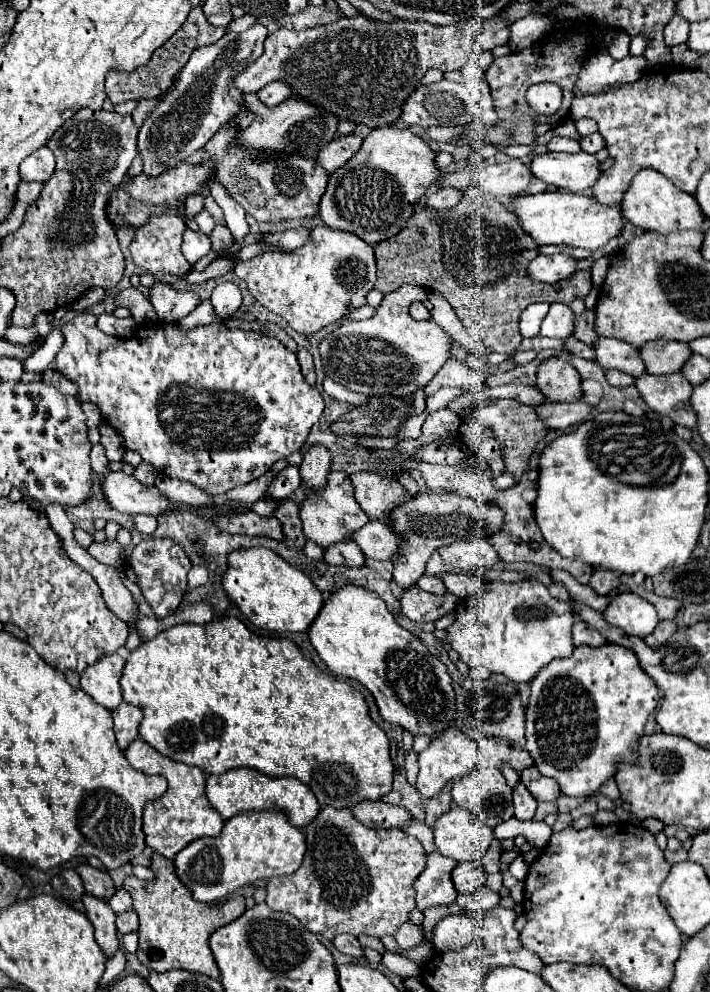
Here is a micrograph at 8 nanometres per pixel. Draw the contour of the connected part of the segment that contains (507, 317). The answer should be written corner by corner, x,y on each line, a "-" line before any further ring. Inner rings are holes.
463,198
457,206
447,210
431,210
429,206
419,206
409,218
407,226
389,240
383,240
375,246
377,262
377,282
375,290
381,294
393,292
403,284
417,284
423,288
433,288
439,292
455,310
467,334
477,334
483,340
487,352
513,354
521,344
523,336
519,334
519,316
533,302
565,302
569,304
575,296
585,298
591,286
591,272
577,272
577,286
561,286
531,282
525,278
525,266
531,258
537,256
537,244
517,226
515,218
497,198

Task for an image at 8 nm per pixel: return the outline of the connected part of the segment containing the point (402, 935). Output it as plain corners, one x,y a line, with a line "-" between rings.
405,922
403,926
399,926
399,930
395,930
393,938
395,938
395,942
399,944
399,948
397,948
399,952
411,950
411,948
415,948
417,944
421,944
421,940
423,940
423,930
421,930
421,926
417,926
417,924
413,924
413,922

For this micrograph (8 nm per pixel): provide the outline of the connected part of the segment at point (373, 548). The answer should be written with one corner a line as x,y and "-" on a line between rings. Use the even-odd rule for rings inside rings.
371,520
363,528
355,530
355,534
351,534
351,540
357,542
363,554
371,560
389,560
401,544
393,530
381,520

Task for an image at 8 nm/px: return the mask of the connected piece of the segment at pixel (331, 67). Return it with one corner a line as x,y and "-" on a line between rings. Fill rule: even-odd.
343,16
333,24
309,28
303,32
293,32
279,28
269,34
265,40
265,52
255,60
255,70
261,74
273,74
273,78
295,78
295,96
303,96
309,102
335,112
341,120
353,120
357,124
365,124
369,128
389,126
399,120
403,100
419,86
419,80
429,68
439,70
461,70
461,66
469,60
471,52
491,50
495,46
509,42
507,24
491,18
473,18
469,22
459,22
451,26
433,26
427,22
379,22
367,16

